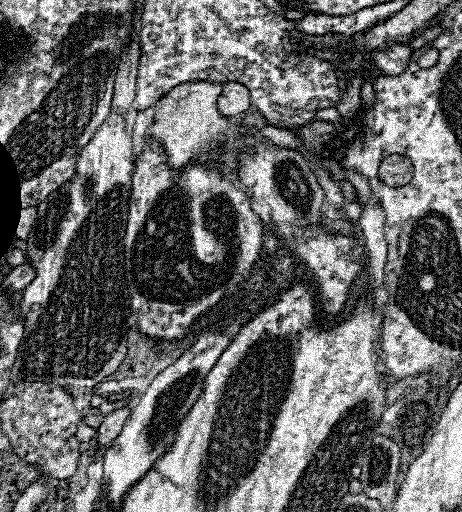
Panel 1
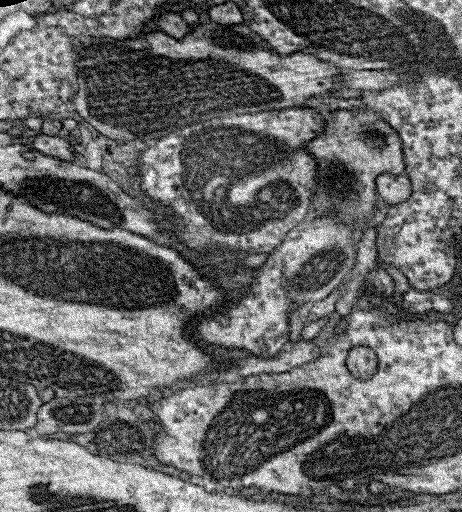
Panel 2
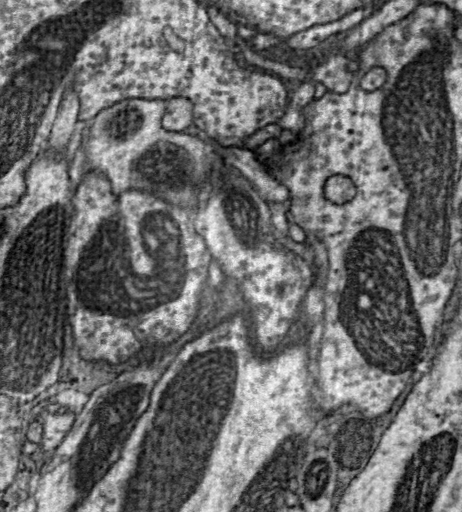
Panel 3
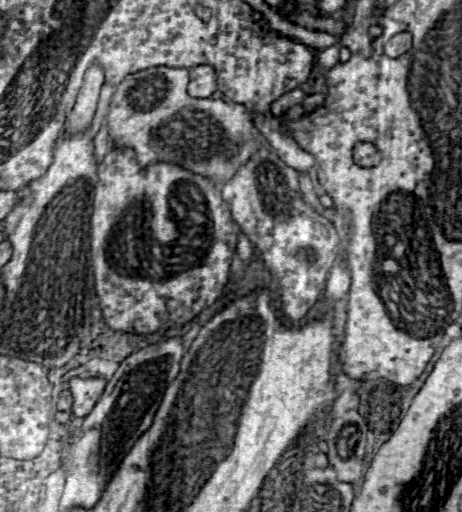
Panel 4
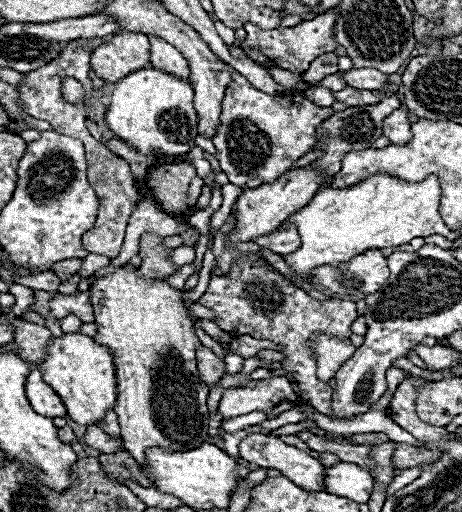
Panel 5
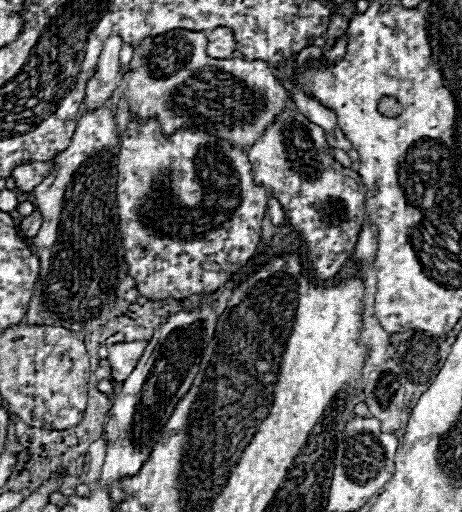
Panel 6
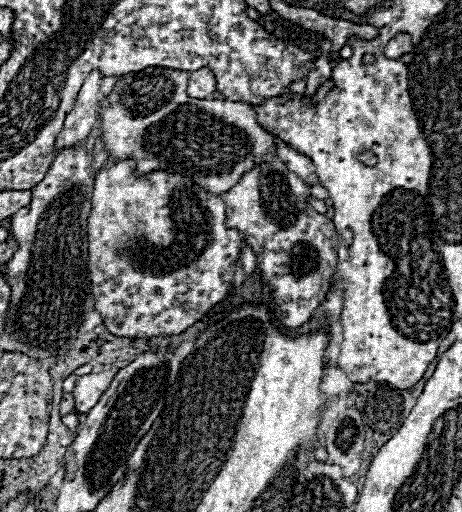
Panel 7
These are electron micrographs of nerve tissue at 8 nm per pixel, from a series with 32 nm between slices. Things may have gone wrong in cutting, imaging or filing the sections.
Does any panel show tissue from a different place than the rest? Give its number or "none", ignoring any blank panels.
5

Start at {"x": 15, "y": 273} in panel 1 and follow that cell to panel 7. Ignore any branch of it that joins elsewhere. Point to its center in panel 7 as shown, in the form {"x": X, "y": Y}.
{"x": 7, "y": 250}

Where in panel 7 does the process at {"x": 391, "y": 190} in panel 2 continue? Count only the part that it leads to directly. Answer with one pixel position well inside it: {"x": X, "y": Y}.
{"x": 202, "y": 84}

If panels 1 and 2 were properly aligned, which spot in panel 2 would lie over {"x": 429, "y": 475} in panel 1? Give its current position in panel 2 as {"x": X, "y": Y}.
{"x": 72, "y": 465}

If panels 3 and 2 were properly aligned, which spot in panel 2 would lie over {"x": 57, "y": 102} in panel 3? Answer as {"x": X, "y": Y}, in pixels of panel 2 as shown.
{"x": 376, "y": 67}

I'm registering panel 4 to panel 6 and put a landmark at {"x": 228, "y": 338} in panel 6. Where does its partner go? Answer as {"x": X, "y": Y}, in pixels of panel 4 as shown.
{"x": 192, "y": 378}

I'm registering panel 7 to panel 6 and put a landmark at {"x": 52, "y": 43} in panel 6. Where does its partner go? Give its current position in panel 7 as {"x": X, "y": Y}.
{"x": 33, "y": 73}

